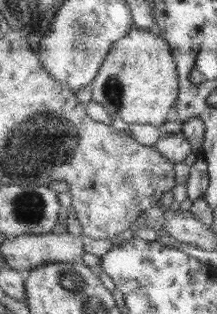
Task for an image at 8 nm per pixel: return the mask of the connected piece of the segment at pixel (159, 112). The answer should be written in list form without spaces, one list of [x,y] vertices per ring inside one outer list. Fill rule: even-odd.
[[[134,27],[124,39],[112,46],[92,86],[92,99],[103,106],[113,117],[124,119],[130,124],[152,124],[162,126],[168,120],[170,108],[179,101],[179,70],[170,44],[160,35],[147,29]]]

